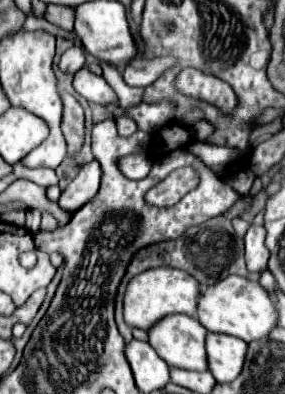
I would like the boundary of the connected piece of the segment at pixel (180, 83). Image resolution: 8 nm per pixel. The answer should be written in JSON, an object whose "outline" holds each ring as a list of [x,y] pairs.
{"outline":[[[183,69],[175,77],[173,83],[175,83],[175,89],[181,91],[183,95],[211,103],[223,115],[231,115],[237,107],[237,97],[235,97],[233,89],[225,81],[221,81],[213,75],[201,75],[201,71]]]}

